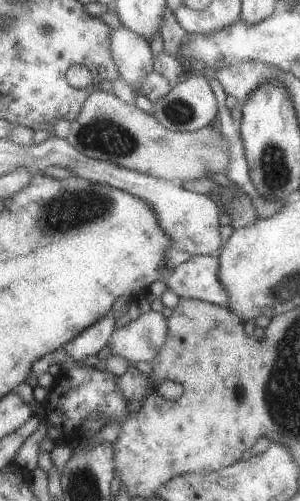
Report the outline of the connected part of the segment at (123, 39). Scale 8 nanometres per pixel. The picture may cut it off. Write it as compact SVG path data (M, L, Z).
M121 25L109 32L109 51L117 66L117 74L133 90L135 96L142 95L138 83L146 73L153 70L151 61L153 54L150 53L149 43Z

